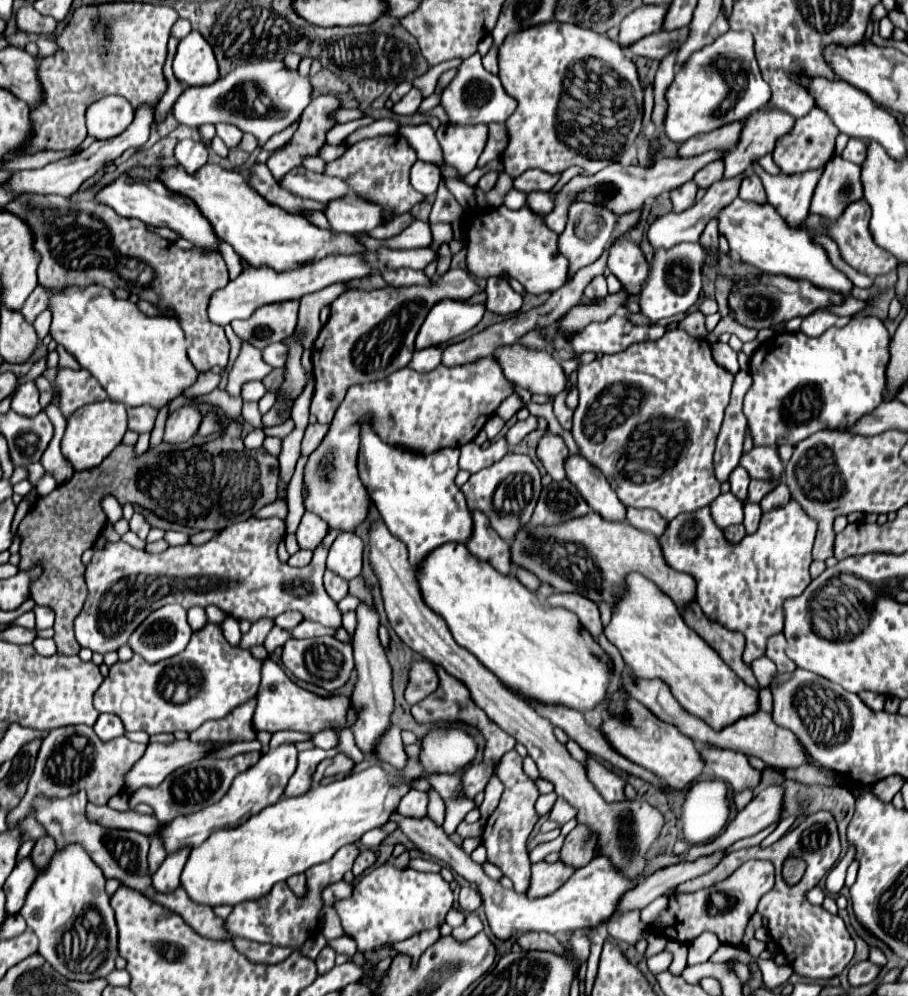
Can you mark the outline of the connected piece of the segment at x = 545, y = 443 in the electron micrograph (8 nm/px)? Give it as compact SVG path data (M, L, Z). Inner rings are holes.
M546 430L546 434L538 442L536 454L546 468L546 474L552 476L554 482L562 482L566 478L564 464L566 464L566 458L568 458L568 448L566 448L564 438L560 434Z

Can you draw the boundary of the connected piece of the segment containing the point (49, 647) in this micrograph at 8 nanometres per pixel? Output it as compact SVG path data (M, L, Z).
M36 638L32 642L32 646L42 654L42 656L52 656L56 652L56 646L54 646L54 640L52 638Z

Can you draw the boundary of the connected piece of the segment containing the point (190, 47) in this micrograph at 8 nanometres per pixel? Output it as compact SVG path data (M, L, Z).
M196 30L178 42L174 54L174 76L182 86L204 86L206 82L216 82L220 76L212 46Z

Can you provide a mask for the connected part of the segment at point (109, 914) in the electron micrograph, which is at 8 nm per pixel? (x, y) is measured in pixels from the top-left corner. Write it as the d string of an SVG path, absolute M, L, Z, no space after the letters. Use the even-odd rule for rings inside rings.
M66 846L64 850L56 852L52 860L46 866L46 874L40 874L36 882L32 884L28 898L20 910L24 916L28 928L38 936L40 946L38 952L46 958L46 962L52 964L54 970L64 974L68 980L96 980L96 978L106 978L110 972L116 970L114 962L118 958L118 930L116 930L116 920L114 912L110 906L110 896L104 890L104 874L102 870L90 860L86 850L82 846ZM88 910L96 910L102 916L104 932L106 932L106 944L102 946L94 944L94 952L90 954L76 954L76 948L64 948L62 938L68 934L76 920L80 920Z

